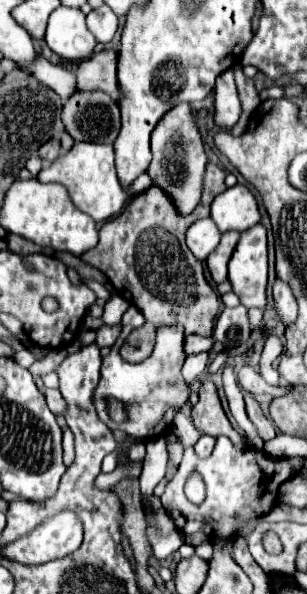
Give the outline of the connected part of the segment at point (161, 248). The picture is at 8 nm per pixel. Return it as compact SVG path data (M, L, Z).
M216 164L206 166L202 202L190 216L176 216L172 202L160 188L150 186L140 196L132 198L122 214L108 220L100 228L100 242L96 248L84 252L80 258L98 270L102 270L116 292L136 306L146 322L122 348L122 356L128 362L140 362L152 352L152 328L180 324L184 336L212 336L214 320L220 312L220 298L204 278L202 262L186 246L186 230L192 222L210 216L210 204L216 194L226 190L224 170Z

